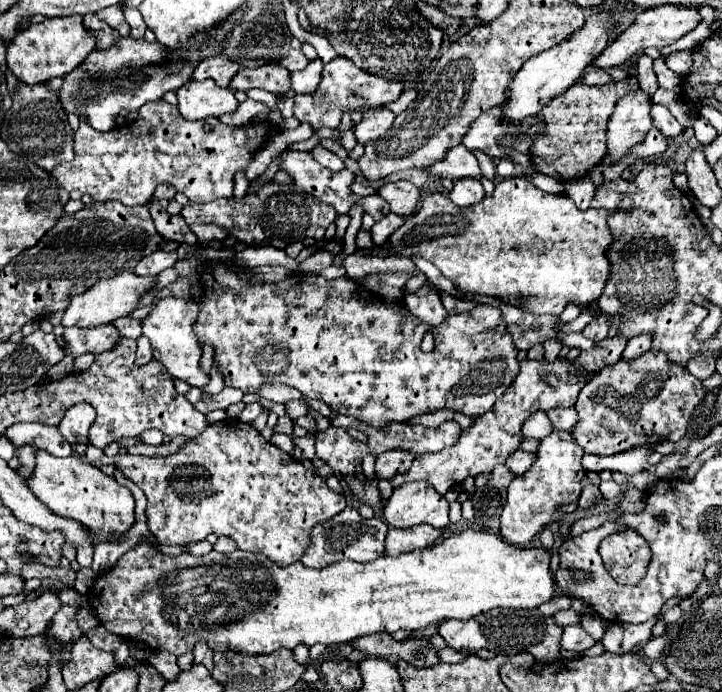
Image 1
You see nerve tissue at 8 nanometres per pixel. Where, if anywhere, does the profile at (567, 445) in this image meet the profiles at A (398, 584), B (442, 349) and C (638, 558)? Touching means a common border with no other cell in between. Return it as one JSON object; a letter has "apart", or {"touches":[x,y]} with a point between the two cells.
{"A":{"touches":[511,543]},"B":"apart","C":"apart"}

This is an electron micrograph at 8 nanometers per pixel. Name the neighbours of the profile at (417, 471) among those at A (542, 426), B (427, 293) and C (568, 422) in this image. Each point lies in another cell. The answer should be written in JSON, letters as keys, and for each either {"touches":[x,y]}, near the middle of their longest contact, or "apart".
{"A":{"touches":[526,419]},"B":"apart","C":{"touches":[560,406]}}

